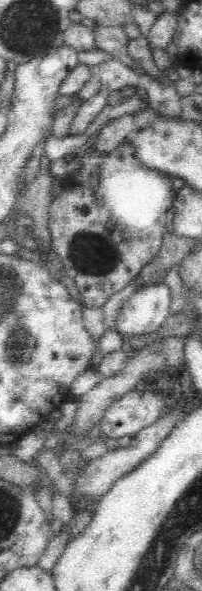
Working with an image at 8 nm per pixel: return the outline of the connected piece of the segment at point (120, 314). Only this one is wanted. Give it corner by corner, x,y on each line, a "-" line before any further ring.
147,283
118,307
114,329
121,335
155,334
170,315
171,294
165,283

